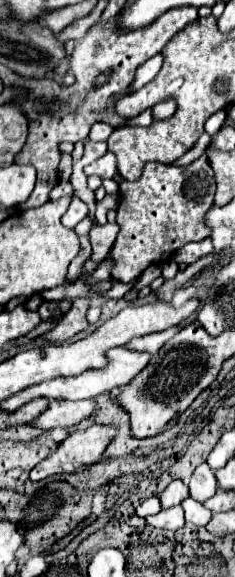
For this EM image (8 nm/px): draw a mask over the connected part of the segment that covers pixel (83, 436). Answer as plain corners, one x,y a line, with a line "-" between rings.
95,424
87,430
71,432
55,452
51,452
43,462
39,462
31,470
33,480
43,480
61,472
81,472
87,466
99,462
103,458
105,448
115,438
119,426
117,424

